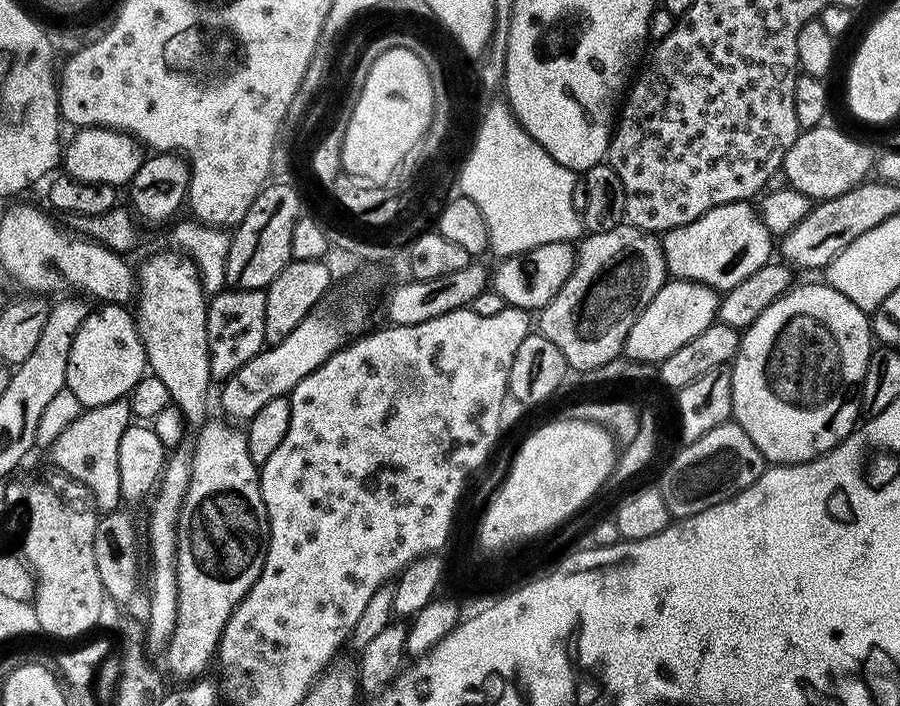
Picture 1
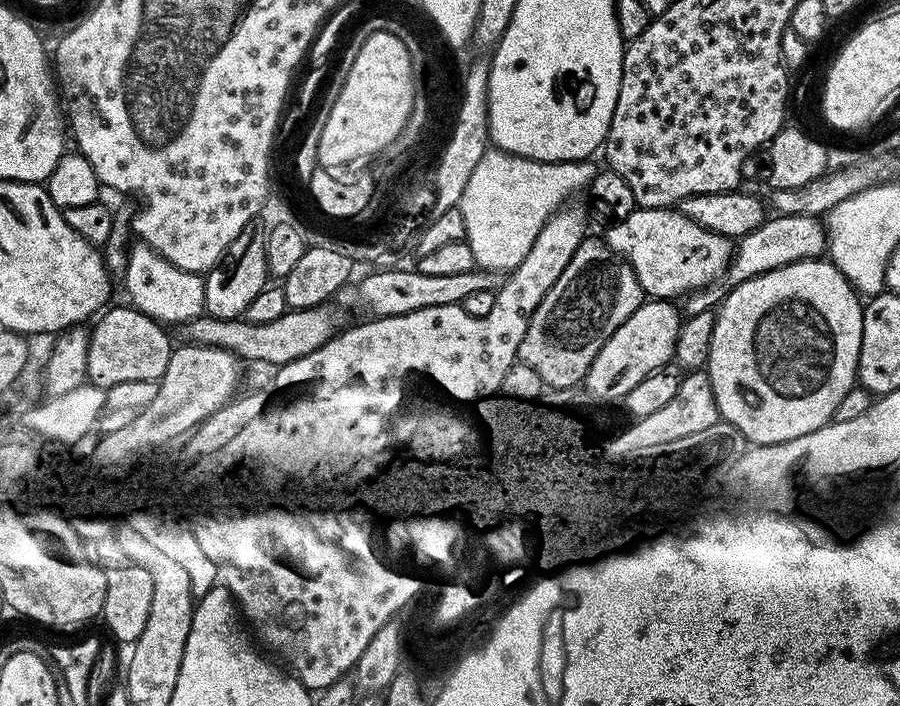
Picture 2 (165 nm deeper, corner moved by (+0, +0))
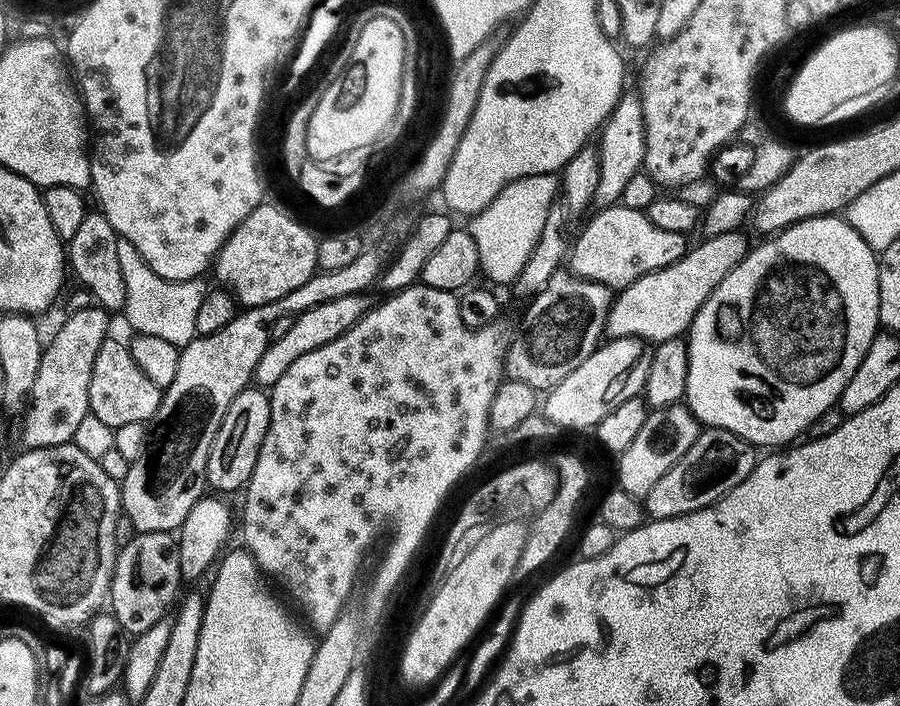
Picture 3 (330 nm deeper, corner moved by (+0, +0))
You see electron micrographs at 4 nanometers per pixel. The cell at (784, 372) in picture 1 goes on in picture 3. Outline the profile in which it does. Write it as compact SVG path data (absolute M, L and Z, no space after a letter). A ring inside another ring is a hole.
M836 214L800 220L789 228L781 228L779 232L761 240L764 241L757 248L756 245L749 247L748 253L730 270L730 274L726 274L726 278L722 278L722 282L718 282L718 286L712 291L710 298L706 298L706 302L692 319L692 325L689 326L686 333L688 373L686 374L684 400L701 425L730 430L753 446L761 446L760 444L788 446L797 439L795 436L799 432L800 435L807 433L810 422L814 422L814 418L818 418L818 414L822 414L839 401L846 382L850 382L850 378L854 374L854 370L858 370L870 342L878 335L878 325L880 324L878 256L873 245L863 240L849 226L847 219Z

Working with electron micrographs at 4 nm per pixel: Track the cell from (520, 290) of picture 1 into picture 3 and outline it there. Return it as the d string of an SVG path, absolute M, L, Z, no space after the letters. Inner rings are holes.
M361 293L346 294L345 297L333 298L304 312L295 313L293 320L296 321L292 325L289 323L284 331L269 343L262 358L258 358L255 383L265 390L271 389L272 385L278 382L278 378L282 378L286 370L290 370L292 363L302 358L302 354L310 354L310 350L318 350L318 346L326 346L326 342L334 342L334 338L350 330L350 326L357 324L367 314L370 307L367 298L367 295Z

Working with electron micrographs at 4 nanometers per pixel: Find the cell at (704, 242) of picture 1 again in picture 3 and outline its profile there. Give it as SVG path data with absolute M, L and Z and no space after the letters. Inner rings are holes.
M615 206L616 208L604 208L601 212L596 212L592 217L588 220L588 225L585 226L584 229L581 230L580 233L575 233L574 239L570 244L570 251L566 256L566 264L569 269L575 275L580 276L583 280L593 280L594 282L598 282L599 284L605 284L607 288L613 290L619 290L621 288L626 287L628 284L632 284L638 278L642 278L646 274L650 274L654 270L662 270L666 266L670 266L674 262L678 262L684 257L684 253L686 251L686 243L684 244L685 237L681 235L679 232L675 232L674 230L661 230L658 226L654 226L652 222L650 222L648 216L644 212L639 212L638 210L630 210L629 208L623 206Z

